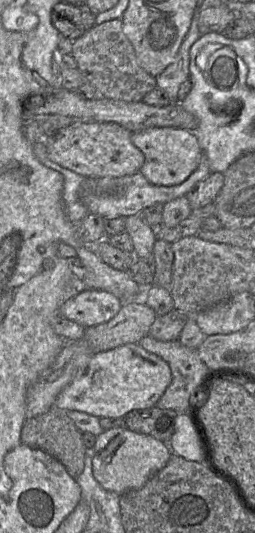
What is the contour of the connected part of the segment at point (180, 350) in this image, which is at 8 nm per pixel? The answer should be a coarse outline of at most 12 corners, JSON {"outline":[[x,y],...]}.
{"outline":[[150,336],[138,344],[166,361],[172,381],[156,406],[190,414],[209,369],[197,350]]}

